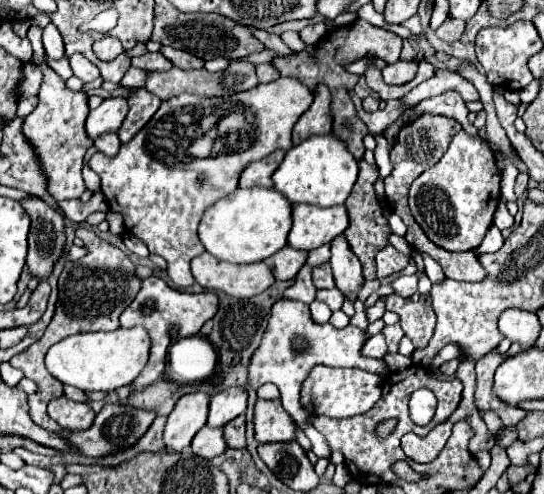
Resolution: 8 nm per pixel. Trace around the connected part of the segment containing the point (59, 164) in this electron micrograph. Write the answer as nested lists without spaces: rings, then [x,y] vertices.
[[[31,25],[27,31],[27,39],[33,45],[35,65],[43,71],[45,79],[43,79],[41,91],[37,95],[37,99],[39,99],[37,107],[25,117],[23,133],[25,133],[25,137],[29,137],[31,145],[39,153],[39,159],[43,163],[43,169],[45,169],[45,175],[47,175],[47,181],[49,181],[49,193],[57,201],[79,199],[87,189],[83,175],[81,175],[81,169],[83,169],[81,149],[85,149],[85,153],[87,153],[87,149],[93,145],[93,141],[89,141],[89,137],[85,137],[85,127],[83,127],[87,113],[89,113],[87,94],[67,89],[65,81],[47,65],[41,27]]]

